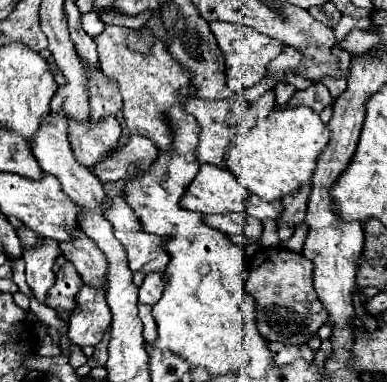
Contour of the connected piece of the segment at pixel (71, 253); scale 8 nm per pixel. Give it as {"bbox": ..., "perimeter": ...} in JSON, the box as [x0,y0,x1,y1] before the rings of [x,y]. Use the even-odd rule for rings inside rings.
{"bbox":[59,228,107,288],"perimeter":[[[79,228],[73,230],[73,238],[59,244],[63,256],[77,268],[77,272],[83,276],[85,284],[95,284],[99,288],[105,286],[105,272],[107,262],[103,252],[95,246],[91,238],[87,238]]]}

